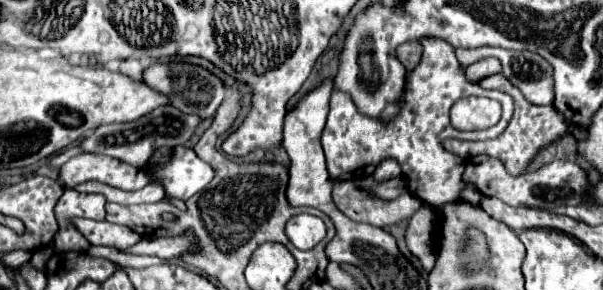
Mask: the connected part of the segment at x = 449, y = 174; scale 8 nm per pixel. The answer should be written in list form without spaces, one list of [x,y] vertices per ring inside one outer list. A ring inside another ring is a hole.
[[[422,37],[419,41],[423,46],[422,57],[420,63],[406,77],[404,91],[402,91],[402,109],[398,111],[398,115],[390,121],[362,115],[350,95],[333,89],[326,127],[322,131],[320,142],[326,155],[330,179],[350,181],[350,179],[356,179],[360,173],[362,173],[362,179],[366,179],[374,171],[360,171],[360,169],[374,169],[382,159],[394,159],[402,167],[402,175],[406,177],[408,191],[432,207],[442,207],[450,201],[460,201],[462,191],[468,187],[468,181],[462,179],[464,159],[446,151],[442,147],[442,141],[446,137],[460,137],[460,139],[472,139],[472,141],[496,137],[508,125],[508,119],[512,117],[514,107],[512,107],[510,95],[472,85],[466,79],[464,69],[458,63],[452,45],[437,37]],[[468,95],[482,95],[482,97],[500,101],[502,105],[500,121],[494,127],[488,127],[482,131],[454,129],[450,125],[448,111],[454,101]]]

